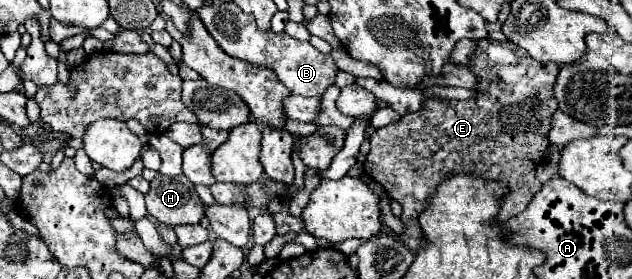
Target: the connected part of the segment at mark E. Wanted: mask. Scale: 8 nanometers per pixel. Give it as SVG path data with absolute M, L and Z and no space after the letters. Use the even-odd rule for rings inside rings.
M490 38L476 42L476 50L470 56L466 66L478 78L478 84L474 86L478 96L470 100L428 98L424 100L422 110L408 112L400 118L400 122L378 128L370 136L370 152L364 162L364 172L370 178L374 178L378 184L382 184L382 188L392 200L398 200L402 204L400 220L404 224L404 232L400 238L410 250L418 250L422 244L420 240L422 230L418 224L418 216L426 206L426 198L434 194L436 186L444 182L450 174L478 174L488 180L506 182L512 190L500 204L500 216L498 216L500 224L520 214L530 204L534 194L542 188L542 184L536 178L536 168L538 168L538 162L546 158L546 152L550 146L548 132L552 130L552 114L558 110L558 102L554 98L558 66L552 62L540 64L532 60L524 48L508 40L492 42Z

